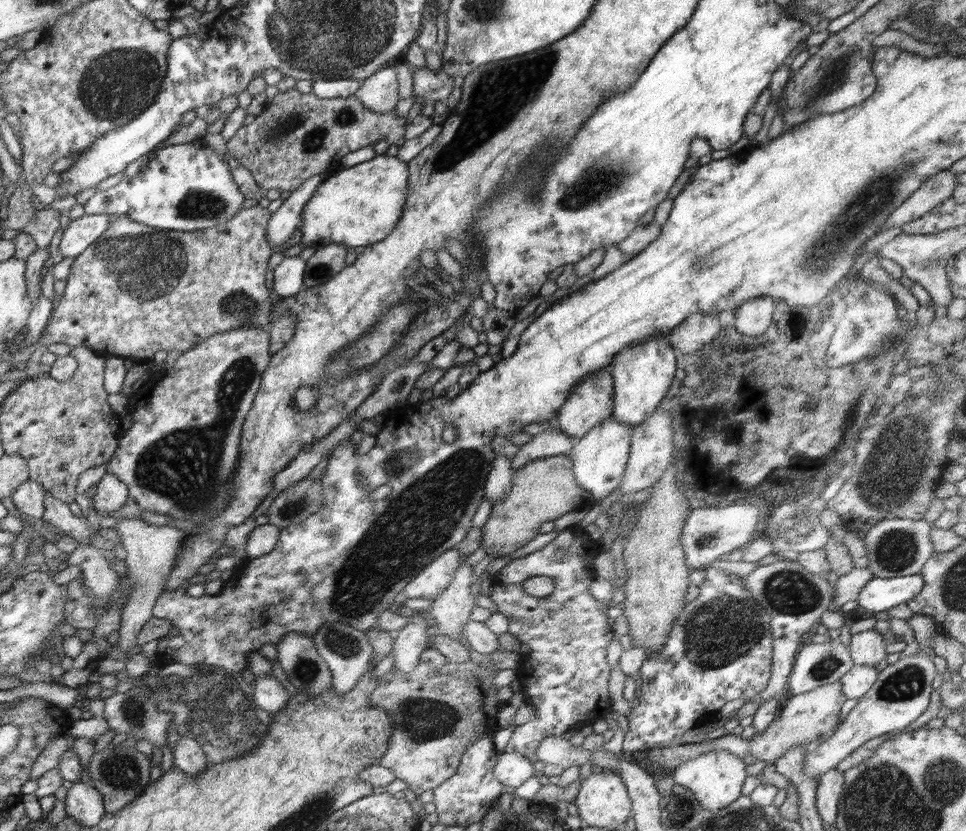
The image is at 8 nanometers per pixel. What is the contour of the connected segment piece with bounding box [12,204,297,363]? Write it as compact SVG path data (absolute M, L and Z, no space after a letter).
M258 204L242 210L238 215L233 216L227 224L221 224L221 226L202 231L180 232L150 228L149 225L140 224L126 215L111 214L109 216L109 225L100 235L100 238L90 244L88 248L85 248L84 252L73 260L69 270L70 274L65 280L66 286L63 295L55 302L55 308L45 326L44 332L42 332L42 336L32 346L20 351L20 354L12 354L12 360L26 360L32 352L40 348L40 344L44 346L45 344L50 345L54 342L62 342L62 344L68 344L71 348L87 346L90 350L99 353L101 356L135 357L137 361L149 363L159 350L177 350L181 354L182 351L196 348L198 344L204 339L208 339L210 335L217 335L236 327L253 324L264 327L271 334L271 354L278 352L295 335L294 327L296 327L297 320L295 320L291 312L283 312L283 314L278 315L274 313L275 308L283 301L284 296L280 296L278 292L273 290L272 284L270 290L266 286L266 283L268 283L267 278L264 278L266 276L266 268L268 268L266 264L268 264L268 258L274 252L275 247L269 244L268 239L270 217L270 212Z

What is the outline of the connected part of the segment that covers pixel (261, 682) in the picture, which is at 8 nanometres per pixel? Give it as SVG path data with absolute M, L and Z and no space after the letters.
M272 674L267 677L256 676L256 683L252 689L254 704L271 715L284 710L291 697L286 688Z

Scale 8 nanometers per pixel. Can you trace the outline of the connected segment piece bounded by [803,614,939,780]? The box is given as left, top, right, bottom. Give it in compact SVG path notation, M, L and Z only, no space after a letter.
M913 614L907 622L924 651L910 656L904 655L878 674L878 679L871 685L870 690L839 723L835 733L805 754L803 772L808 776L819 780L820 776L826 774L831 768L835 768L865 742L905 730L928 708L931 694L935 690L932 687L932 680L937 676L935 664L931 659L936 654L933 654L930 644L931 638L939 629L932 617L924 615Z

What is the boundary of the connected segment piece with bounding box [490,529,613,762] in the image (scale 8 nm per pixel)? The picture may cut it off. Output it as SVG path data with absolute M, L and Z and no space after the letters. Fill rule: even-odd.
M565 529L550 544L524 557L513 559L506 565L506 568L502 568L494 576L493 591L490 597L496 603L497 612L508 617L509 632L528 646L528 654L522 656L516 669L516 677L521 684L524 701L535 706L537 714L535 720L516 726L503 752L518 752L528 760L536 762L539 742L549 736L562 736L580 722L593 724L597 719L605 718L611 712L610 708L600 706L600 698L604 698L606 696L604 692L608 692L611 668L606 660L606 655L613 632L608 623L609 606L596 600L590 594L591 580L596 578L592 563L594 554L596 554L596 546L592 540L581 538L580 534ZM560 550L564 550L568 554L556 561L554 556ZM533 576L553 578L555 580L554 592L546 598L529 595L524 590L522 583Z

